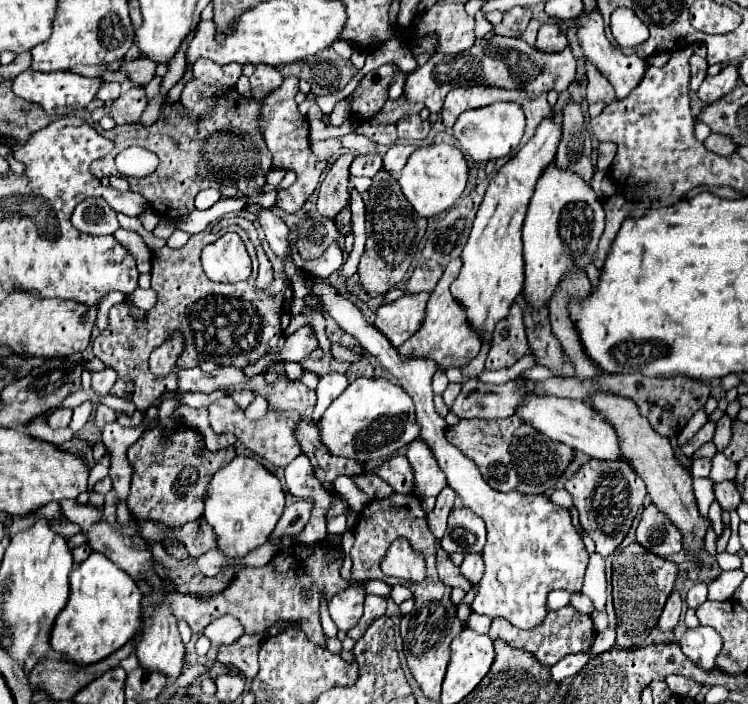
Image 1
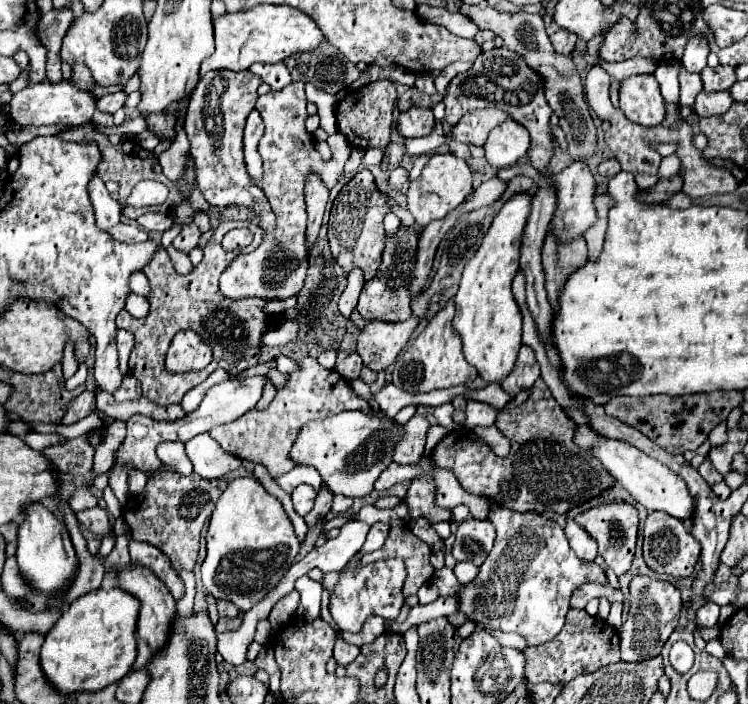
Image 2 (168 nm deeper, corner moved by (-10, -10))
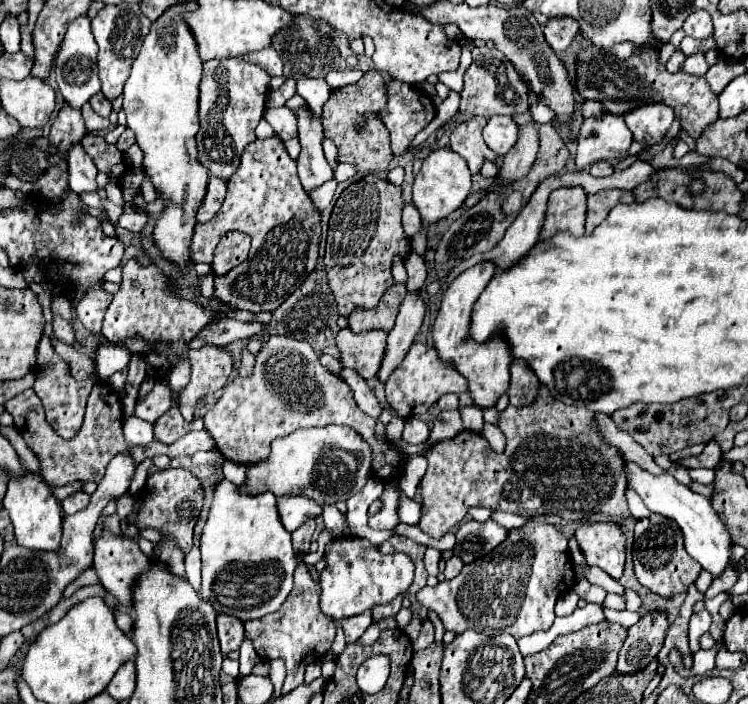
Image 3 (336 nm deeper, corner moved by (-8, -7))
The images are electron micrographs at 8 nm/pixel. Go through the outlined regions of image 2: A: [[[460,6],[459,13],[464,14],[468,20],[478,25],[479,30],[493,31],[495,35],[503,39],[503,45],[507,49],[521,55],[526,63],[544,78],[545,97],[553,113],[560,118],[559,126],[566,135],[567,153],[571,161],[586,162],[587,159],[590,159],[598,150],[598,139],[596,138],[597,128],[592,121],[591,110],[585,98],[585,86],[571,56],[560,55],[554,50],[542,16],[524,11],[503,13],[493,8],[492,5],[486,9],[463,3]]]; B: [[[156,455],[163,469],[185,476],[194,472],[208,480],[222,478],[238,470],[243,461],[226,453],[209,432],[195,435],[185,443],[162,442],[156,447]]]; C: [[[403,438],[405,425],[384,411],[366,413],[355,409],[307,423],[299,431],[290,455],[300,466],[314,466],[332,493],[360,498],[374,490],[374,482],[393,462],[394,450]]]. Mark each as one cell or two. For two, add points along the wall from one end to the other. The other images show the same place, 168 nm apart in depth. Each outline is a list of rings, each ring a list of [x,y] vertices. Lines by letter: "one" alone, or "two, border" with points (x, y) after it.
A: one
B: two, border (184, 443), (185, 454), (192, 465), (193, 471)
C: one

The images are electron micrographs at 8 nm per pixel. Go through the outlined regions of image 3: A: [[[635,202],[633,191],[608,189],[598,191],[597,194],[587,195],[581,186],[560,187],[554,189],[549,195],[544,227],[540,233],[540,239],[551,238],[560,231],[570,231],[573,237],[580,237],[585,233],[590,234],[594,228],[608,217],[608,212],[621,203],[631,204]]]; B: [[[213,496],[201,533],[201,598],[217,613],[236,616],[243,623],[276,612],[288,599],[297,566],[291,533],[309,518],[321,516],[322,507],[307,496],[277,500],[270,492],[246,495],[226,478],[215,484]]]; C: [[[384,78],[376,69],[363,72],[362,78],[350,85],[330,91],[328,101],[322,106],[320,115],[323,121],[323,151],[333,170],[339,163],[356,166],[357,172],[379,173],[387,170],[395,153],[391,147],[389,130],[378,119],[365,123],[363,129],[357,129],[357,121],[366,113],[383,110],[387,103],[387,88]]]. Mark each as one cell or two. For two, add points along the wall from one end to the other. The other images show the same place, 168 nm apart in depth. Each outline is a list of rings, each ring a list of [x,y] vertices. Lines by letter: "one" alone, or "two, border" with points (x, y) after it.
A: two, border (587, 195), (584, 218), (585, 232)
B: two, border (278, 500), (276, 507), (279, 522), (290, 533)
C: two, border (324, 137), (328, 138), (335, 145), (339, 162)

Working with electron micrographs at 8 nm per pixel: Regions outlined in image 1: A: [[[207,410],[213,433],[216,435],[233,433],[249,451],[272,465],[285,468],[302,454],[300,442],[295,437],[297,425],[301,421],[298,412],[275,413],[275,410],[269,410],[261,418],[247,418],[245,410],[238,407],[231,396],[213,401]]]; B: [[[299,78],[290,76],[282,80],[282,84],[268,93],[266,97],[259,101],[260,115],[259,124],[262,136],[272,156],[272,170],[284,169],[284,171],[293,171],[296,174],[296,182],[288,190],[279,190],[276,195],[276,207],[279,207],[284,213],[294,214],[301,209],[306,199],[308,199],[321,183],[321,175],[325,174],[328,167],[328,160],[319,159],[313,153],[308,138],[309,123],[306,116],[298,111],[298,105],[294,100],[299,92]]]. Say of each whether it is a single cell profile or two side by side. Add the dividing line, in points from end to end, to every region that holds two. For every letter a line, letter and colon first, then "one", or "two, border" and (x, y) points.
A: one
B: one

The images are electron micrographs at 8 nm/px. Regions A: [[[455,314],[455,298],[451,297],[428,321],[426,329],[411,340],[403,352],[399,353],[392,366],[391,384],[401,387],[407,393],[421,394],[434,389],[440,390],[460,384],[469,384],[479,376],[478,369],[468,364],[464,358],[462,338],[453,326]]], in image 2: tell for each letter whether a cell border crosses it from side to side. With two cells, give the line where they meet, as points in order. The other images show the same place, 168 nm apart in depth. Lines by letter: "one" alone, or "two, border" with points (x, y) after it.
A: one

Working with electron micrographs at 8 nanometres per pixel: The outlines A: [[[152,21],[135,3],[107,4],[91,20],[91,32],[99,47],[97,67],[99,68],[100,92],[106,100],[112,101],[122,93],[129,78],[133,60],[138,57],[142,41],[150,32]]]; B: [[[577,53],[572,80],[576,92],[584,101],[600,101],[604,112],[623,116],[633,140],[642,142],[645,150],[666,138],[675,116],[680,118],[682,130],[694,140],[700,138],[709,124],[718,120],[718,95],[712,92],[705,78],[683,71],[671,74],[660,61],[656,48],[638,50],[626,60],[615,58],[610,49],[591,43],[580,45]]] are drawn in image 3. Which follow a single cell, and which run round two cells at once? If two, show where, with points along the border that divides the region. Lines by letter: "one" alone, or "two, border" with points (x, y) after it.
A: one
B: two, border (675, 115), (668, 105), (650, 102), (643, 103), (628, 111), (623, 117)

